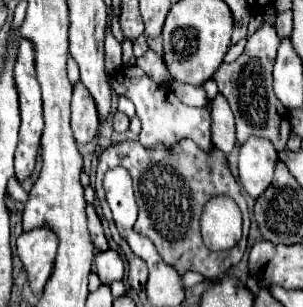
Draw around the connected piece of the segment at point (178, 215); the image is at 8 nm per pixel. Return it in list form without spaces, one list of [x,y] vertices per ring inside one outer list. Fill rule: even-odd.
[[[180,139],[170,149],[166,145],[154,145],[154,147],[142,147],[138,141],[122,141],[112,145],[100,155],[98,171],[96,171],[96,195],[102,207],[106,205],[104,199],[104,175],[112,167],[124,167],[134,183],[136,191],[136,203],[138,203],[138,233],[154,241],[160,257],[178,257],[178,259],[202,259],[202,275],[224,275],[230,267],[238,265],[248,243],[248,229],[250,229],[250,217],[248,217],[248,205],[240,191],[240,185],[236,183],[234,175],[230,173],[226,155],[212,147],[210,153],[202,151],[194,141]],[[212,179],[228,179],[228,197],[236,201],[236,205],[242,211],[244,217],[244,235],[240,243],[230,249],[228,253],[214,253],[202,243],[200,235],[200,215],[206,207],[206,203],[220,193]]]

